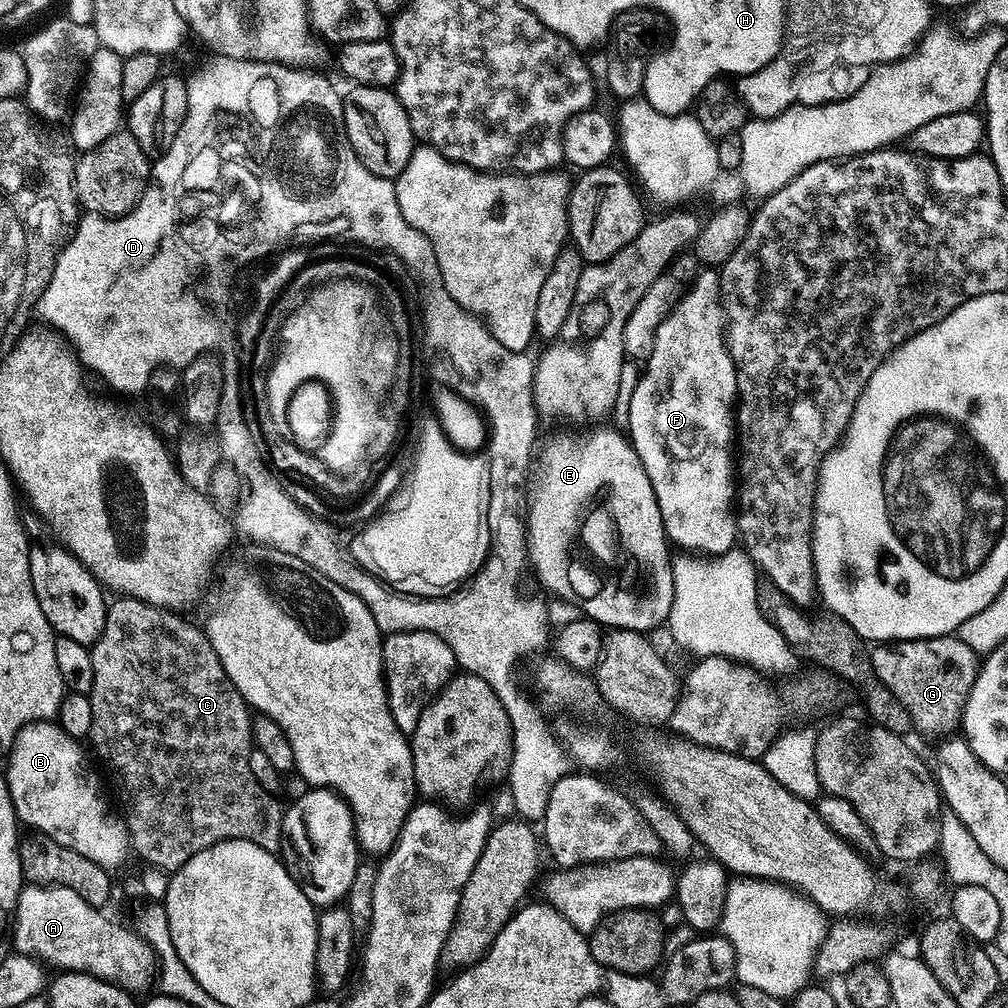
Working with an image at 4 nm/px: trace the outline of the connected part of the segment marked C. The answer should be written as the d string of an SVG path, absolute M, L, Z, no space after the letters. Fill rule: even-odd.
M116 598L116 601L107 605L108 613L102 626L102 634L96 643L91 645L92 661L94 662L94 682L92 683L92 705L94 706L94 726L90 726L90 734L87 739L92 743L94 751L100 755L100 760L116 775L120 783L120 800L124 803L122 819L128 825L128 839L133 853L136 852L145 861L145 865L163 870L175 870L180 868L194 854L206 850L223 840L245 840L262 846L262 850L279 853L280 843L286 840L284 830L285 809L280 808L273 793L266 791L254 778L254 770L250 770L250 754L254 750L252 738L253 713L242 694L230 682L218 654L214 654L214 646L208 640L203 627L199 623L191 624L183 620L176 610L160 608L157 604L148 604L145 600L135 598Z

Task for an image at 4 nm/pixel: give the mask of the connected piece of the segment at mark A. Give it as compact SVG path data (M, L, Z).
M28 884L21 888L20 897L16 899L16 910L10 917L10 944L17 953L26 956L43 958L45 961L57 960L70 972L87 972L100 980L109 980L123 989L137 994L148 983L153 983L157 975L156 954L151 946L143 940L131 927L123 928L104 917L99 908L90 906L86 898L74 894L69 888L45 888L42 884Z

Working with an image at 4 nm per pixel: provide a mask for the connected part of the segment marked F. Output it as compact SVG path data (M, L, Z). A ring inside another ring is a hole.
M716 270L704 271L708 272L697 274L688 293L669 307L667 316L656 327L652 353L643 365L640 379L632 387L626 435L650 478L650 486L654 486L669 541L685 553L715 558L733 551L738 540L734 511L734 405L738 393L736 371L726 339L720 274Z

